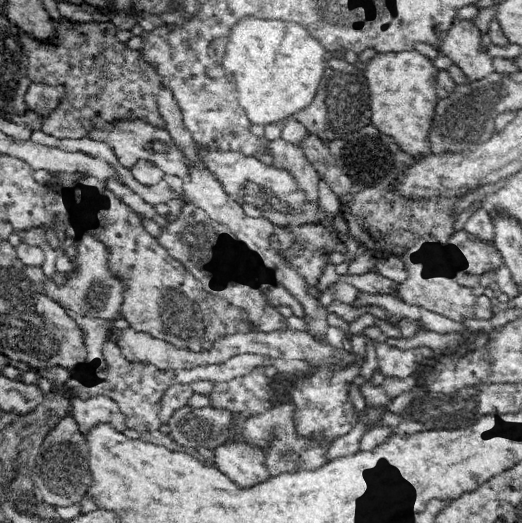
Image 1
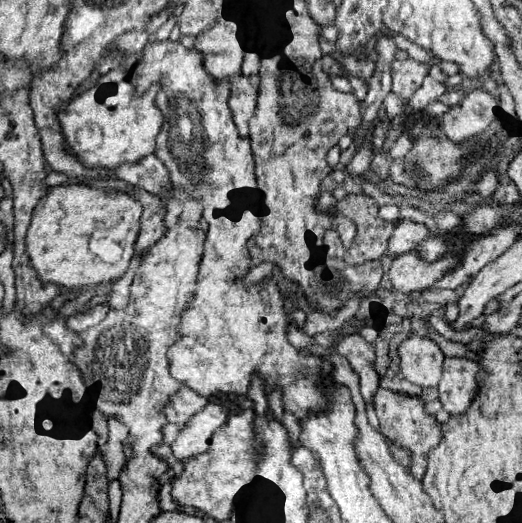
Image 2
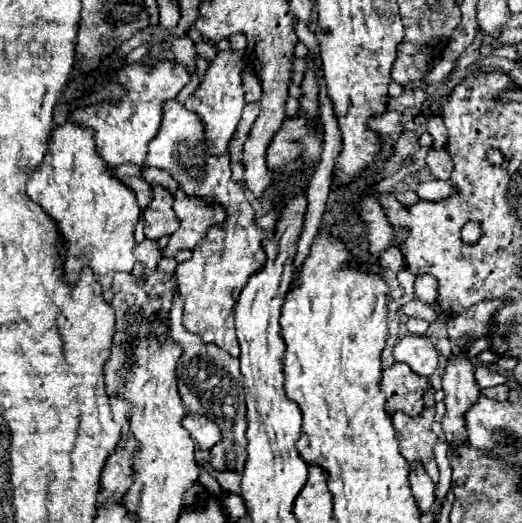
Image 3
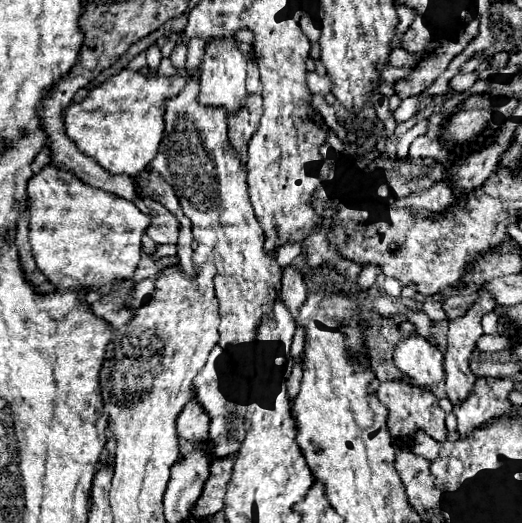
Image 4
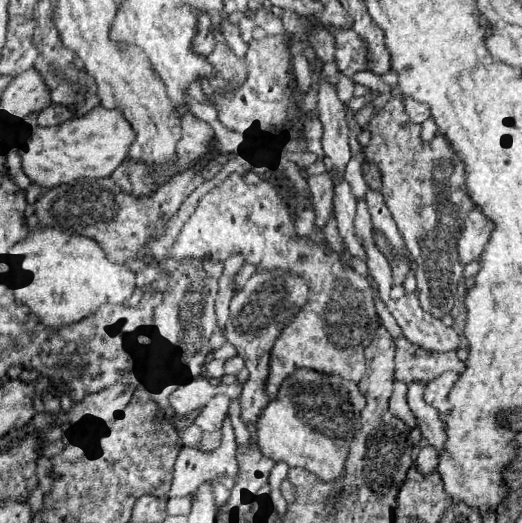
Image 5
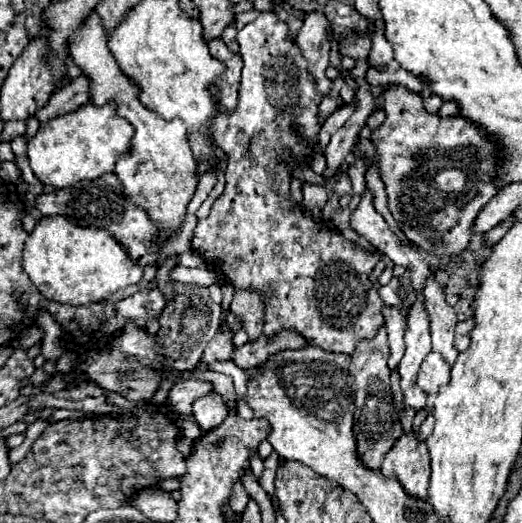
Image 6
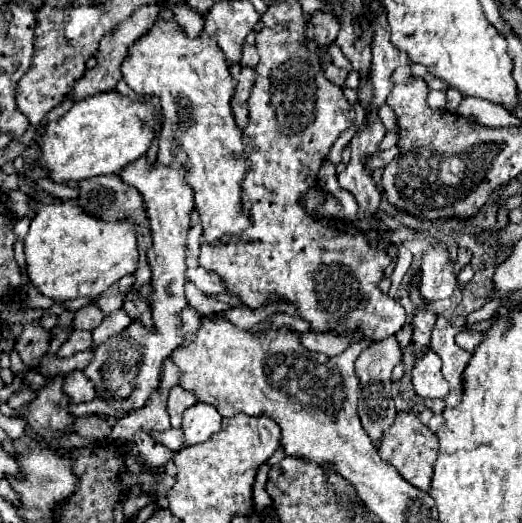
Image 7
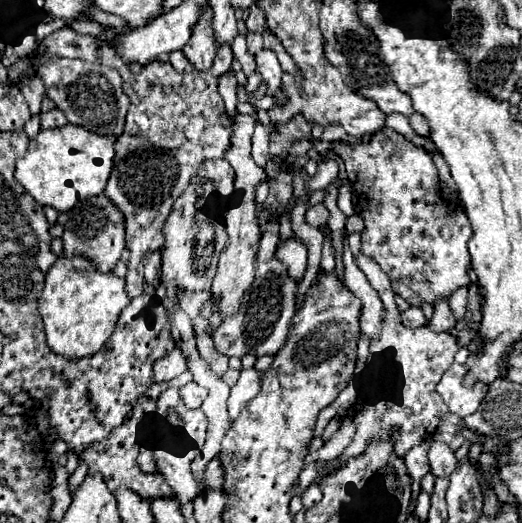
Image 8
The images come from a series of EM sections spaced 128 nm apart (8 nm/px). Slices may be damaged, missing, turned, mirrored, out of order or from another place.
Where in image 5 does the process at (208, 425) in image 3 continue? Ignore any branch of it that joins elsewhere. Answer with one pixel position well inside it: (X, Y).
(193, 394)

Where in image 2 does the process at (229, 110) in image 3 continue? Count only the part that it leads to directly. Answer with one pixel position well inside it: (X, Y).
(222, 48)

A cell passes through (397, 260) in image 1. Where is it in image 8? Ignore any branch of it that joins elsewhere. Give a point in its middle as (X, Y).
(228, 85)

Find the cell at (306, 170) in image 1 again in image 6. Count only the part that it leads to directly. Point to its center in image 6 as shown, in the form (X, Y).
(308, 277)

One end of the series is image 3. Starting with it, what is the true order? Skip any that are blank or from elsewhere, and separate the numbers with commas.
3, 4, 2, 7, 6, 5, 1, 8

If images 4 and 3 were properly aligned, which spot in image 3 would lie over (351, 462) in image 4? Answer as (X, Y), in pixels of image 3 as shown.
(345, 460)

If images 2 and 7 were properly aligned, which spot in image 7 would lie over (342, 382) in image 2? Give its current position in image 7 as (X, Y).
(341, 384)

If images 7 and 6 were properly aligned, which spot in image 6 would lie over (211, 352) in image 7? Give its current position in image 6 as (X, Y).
(215, 348)

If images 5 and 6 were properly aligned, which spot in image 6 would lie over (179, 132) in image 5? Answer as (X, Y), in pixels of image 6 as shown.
(178, 131)

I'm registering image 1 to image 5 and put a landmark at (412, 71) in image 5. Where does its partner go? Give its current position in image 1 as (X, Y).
(417, 447)

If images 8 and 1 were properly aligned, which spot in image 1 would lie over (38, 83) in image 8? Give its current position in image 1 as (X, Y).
(480, 79)

